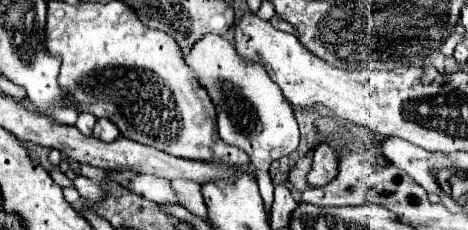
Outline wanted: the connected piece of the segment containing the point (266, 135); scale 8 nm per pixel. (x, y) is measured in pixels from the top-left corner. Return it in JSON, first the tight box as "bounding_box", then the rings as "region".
{"bounding_box":[185,36,299,210],"region":[[[203,36],[193,50],[185,54],[185,62],[197,72],[199,82],[207,88],[217,108],[217,126],[221,138],[249,154],[264,206],[269,210],[274,198],[270,166],[281,156],[291,154],[299,144],[299,126],[293,108],[285,102],[279,86],[263,72],[263,68],[253,62],[245,62],[235,52],[233,44],[221,36]]]}

